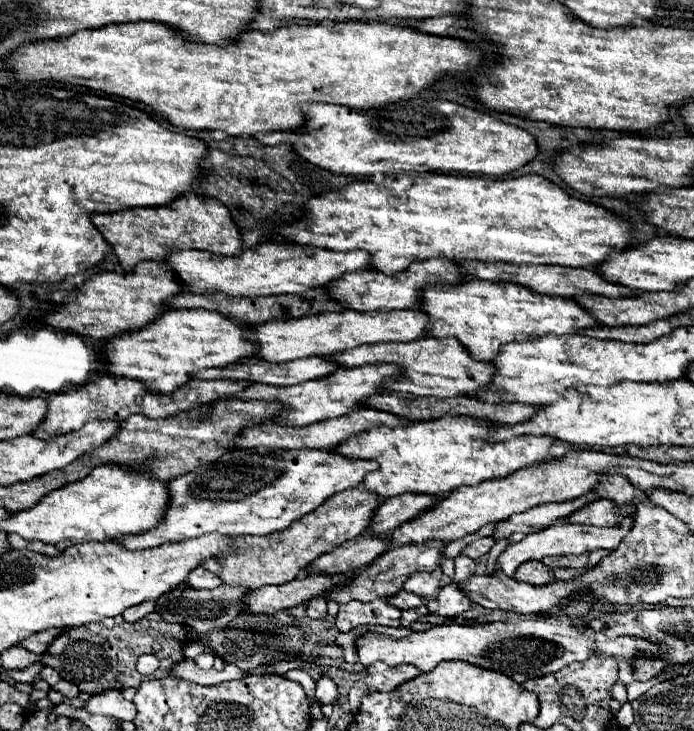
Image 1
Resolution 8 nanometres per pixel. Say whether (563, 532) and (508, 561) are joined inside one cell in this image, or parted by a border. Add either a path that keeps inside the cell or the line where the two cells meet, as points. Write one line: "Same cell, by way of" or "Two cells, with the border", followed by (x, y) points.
Same cell, by way of (534, 547)

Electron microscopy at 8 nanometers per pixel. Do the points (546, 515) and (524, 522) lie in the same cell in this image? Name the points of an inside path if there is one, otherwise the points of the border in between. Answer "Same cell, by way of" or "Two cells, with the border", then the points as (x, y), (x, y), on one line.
Same cell, by way of (535, 520)

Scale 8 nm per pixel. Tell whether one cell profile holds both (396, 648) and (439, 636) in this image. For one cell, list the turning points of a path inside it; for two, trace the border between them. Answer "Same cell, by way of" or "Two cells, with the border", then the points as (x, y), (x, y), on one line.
Same cell, by way of (419, 648)

